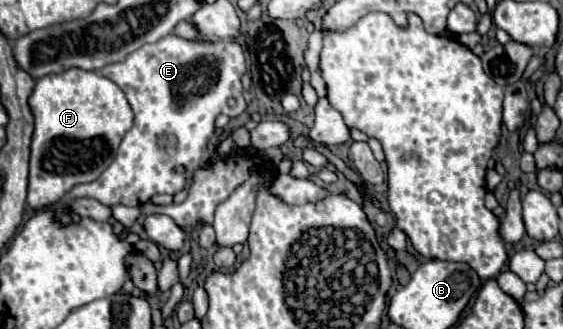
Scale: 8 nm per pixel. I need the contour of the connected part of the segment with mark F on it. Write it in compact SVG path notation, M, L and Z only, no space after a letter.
M67 69L61 75L47 75L35 81L33 93L29 97L29 107L35 117L35 127L33 127L33 137L31 137L29 185L27 185L25 203L33 211L49 209L75 185L95 181L115 159L117 147L123 135L133 125L133 111L125 99L125 93L111 79L103 77L97 71Z

